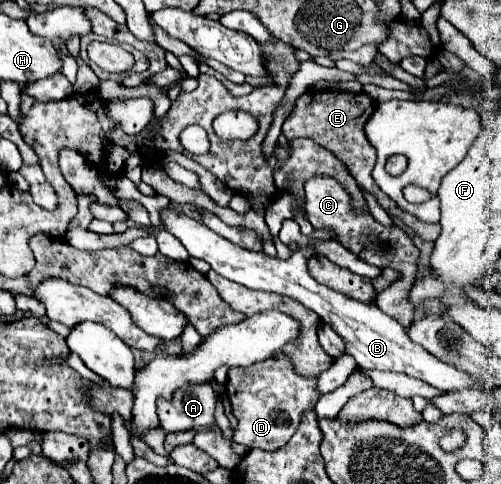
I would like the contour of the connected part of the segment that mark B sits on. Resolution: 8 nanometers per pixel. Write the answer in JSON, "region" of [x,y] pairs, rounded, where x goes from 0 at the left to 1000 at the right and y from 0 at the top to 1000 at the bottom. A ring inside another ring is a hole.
{"region":[[[321,432],[321,452],[325,452],[329,473],[341,477],[349,490],[357,490],[357,498],[369,506],[369,514],[377,519],[381,531],[413,539],[425,560],[453,572],[457,581],[469,581],[497,597],[541,601],[541,605],[581,614],[589,622],[601,622],[613,638],[629,643],[645,663],[661,667],[665,684],[689,705],[693,729],[713,746],[717,758],[756,762],[756,767],[800,767],[800,771],[812,771],[820,779],[832,779],[832,783],[872,800],[876,808],[920,808],[920,804],[940,804],[940,800],[956,795],[956,783],[948,783],[948,775],[932,775],[932,767],[916,767],[908,754],[868,742],[868,733],[860,733],[856,725],[848,725],[844,717],[824,709],[808,688],[808,676],[796,663],[768,651],[764,643],[756,643],[752,630],[733,630],[733,626],[721,626],[709,618],[693,618],[685,605],[673,605],[657,593],[637,589],[613,564],[609,543],[625,527],[617,514],[589,519],[581,527],[581,535],[561,539],[553,531],[529,527],[525,519],[509,523],[509,519],[485,514],[485,510],[437,490],[417,469],[397,465],[389,452],[353,444],[341,432]]]}

